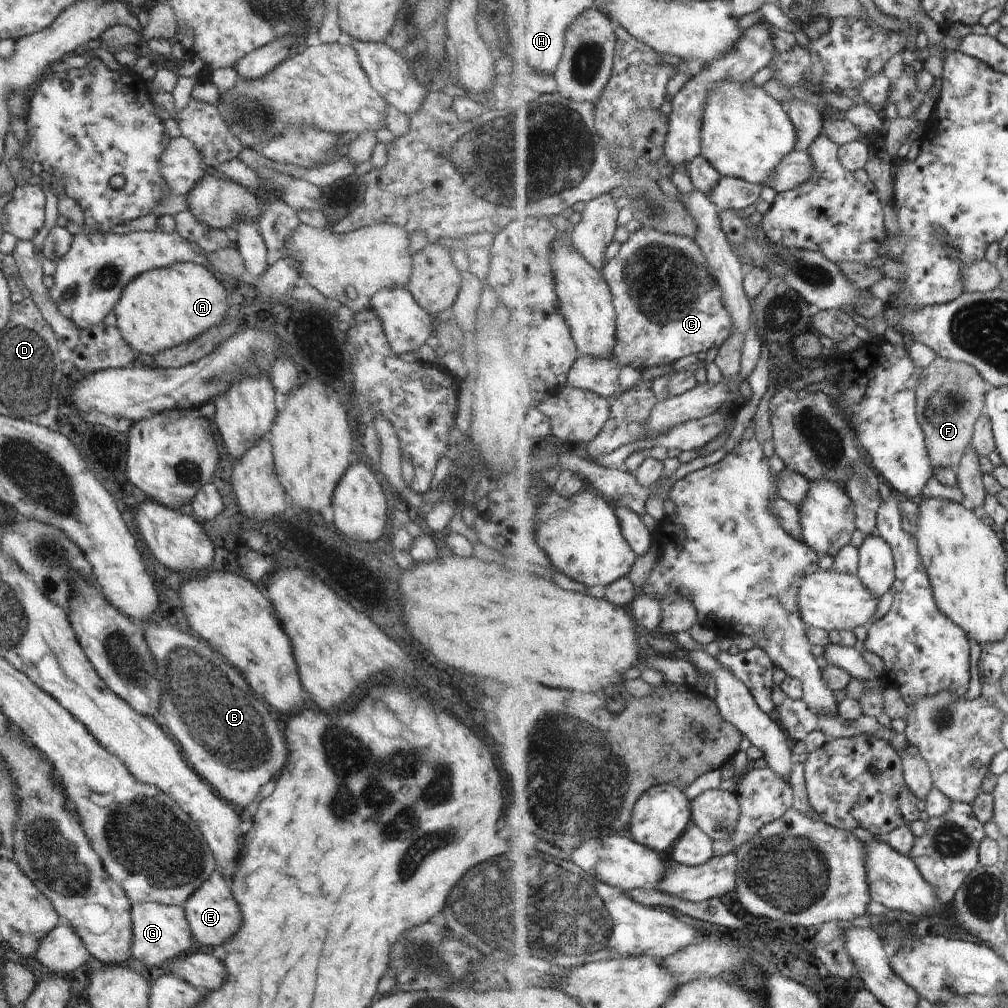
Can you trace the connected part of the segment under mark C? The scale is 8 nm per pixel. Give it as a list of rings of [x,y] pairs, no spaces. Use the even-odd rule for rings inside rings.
[[[648,227],[641,228],[640,232],[632,234],[622,245],[618,254],[609,259],[603,273],[613,287],[614,304],[618,313],[617,345],[608,360],[581,355],[569,374],[569,384],[572,387],[588,389],[613,400],[620,393],[620,372],[626,366],[643,372],[662,364],[676,364],[690,354],[702,358],[711,348],[721,349],[734,334],[734,318],[726,308],[724,288],[717,281],[716,272],[697,238]]]

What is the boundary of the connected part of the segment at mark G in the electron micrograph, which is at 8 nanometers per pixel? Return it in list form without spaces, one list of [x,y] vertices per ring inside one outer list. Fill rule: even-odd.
[[[133,902],[130,907],[132,920],[132,956],[140,960],[144,968],[163,968],[176,958],[185,957],[189,952],[197,950],[199,943],[194,939],[194,934],[188,926],[186,914],[182,907],[162,906],[153,902]]]

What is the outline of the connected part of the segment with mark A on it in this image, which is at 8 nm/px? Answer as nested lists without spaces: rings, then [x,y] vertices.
[[[176,262],[132,278],[114,306],[116,327],[122,338],[138,354],[149,357],[216,328],[232,310],[232,297],[214,277],[212,269],[192,262]]]

